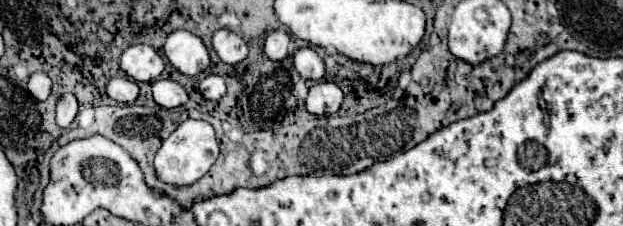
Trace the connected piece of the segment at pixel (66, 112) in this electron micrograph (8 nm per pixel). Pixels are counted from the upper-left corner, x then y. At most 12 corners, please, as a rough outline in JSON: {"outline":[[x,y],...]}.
{"outline":[[63,94],[57,124],[69,128],[77,116],[77,98]]}

